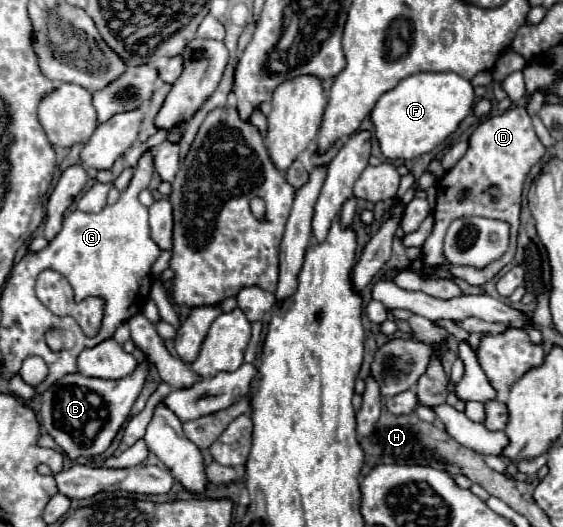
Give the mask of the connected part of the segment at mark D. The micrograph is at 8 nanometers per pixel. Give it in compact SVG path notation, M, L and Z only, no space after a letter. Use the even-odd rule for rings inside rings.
M510 107L500 115L488 117L482 121L476 131L470 135L468 151L466 155L438 181L438 197L434 207L434 231L426 239L424 245L424 263L426 273L434 265L444 265L452 276L464 281L470 281L470 285L482 287L490 279L498 275L498 271L508 265L514 259L516 253L516 235L520 227L520 209L522 209L522 189L526 183L526 177L530 169L546 155L546 147L540 143L532 119L526 111L526 107ZM468 215L482 215L482 217L496 217L500 221L510 223L510 247L508 253L498 259L498 263L490 263L490 267L482 271L474 271L473 267L448 265L442 255L442 241L446 235L446 229L454 219L468 217Z

